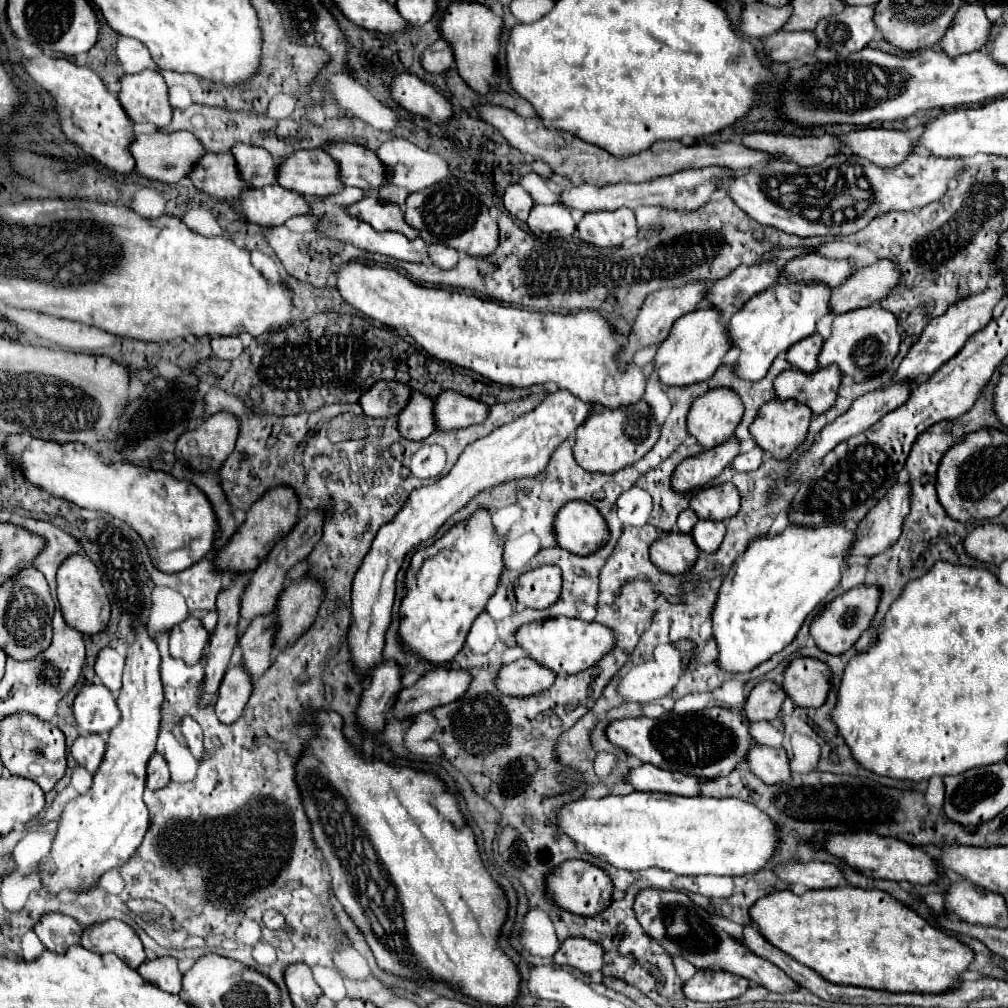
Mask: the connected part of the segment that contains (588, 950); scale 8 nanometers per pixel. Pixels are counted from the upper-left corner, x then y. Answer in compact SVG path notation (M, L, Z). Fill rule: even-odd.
M570 938L554 954L554 962L558 966L572 966L578 968L582 974L592 974L602 970L604 966L602 958L604 958L602 948L586 938Z

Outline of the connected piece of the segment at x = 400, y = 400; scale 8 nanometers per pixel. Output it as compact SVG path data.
M376 382L366 394L360 398L360 406L366 416L372 418L388 418L398 416L412 396L412 388L402 382Z

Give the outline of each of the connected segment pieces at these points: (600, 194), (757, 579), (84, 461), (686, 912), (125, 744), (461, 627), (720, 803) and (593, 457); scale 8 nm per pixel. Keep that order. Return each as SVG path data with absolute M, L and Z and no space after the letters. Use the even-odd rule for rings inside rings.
M700 168L700 170L680 170L680 174L670 174L668 178L656 178L652 182L642 184L608 184L608 186L594 186L594 184L580 184L572 186L564 192L560 192L560 202L568 206L570 210L582 210L582 212L596 212L596 210L618 210L618 208L630 208L636 206L668 206L674 210L696 210L704 206L710 198L710 194L716 190L716 178L734 176L732 170L722 168Z
M790 524L780 536L756 538L756 542L752 542L752 546L748 546L748 550L736 558L730 574L724 578L712 612L712 636L718 648L716 664L724 672L750 672L788 646L798 634L806 616L838 586L840 574L846 568L846 552L852 542L854 532L844 524L818 526L816 530L804 530Z
M18 434L18 436L6 438L6 450L8 450L12 462L16 462L16 466L20 466L24 476L32 484L44 488L48 494L74 502L80 508L110 512L112 516L130 524L146 542L154 566L164 572L180 572L180 570L200 562L214 546L216 532L220 530L218 518L216 518L214 508L212 508L210 500L206 498L206 494L188 480L178 480L172 474L156 472L152 468L134 466L128 462L112 462L112 460L104 458L96 448L86 448L84 444L78 444L78 442L58 444L58 442L30 438L28 434Z
M642 888L636 894L634 900L634 912L636 918L640 922L640 926L644 928L644 932L654 938L668 954L676 954L682 956L684 960L688 960L690 964L694 964L696 968L720 968L726 972L732 972L736 976L754 980L756 984L784 994L784 992L796 992L800 990L800 986L788 978L778 966L774 966L772 962L764 960L764 958L756 958L756 954L744 950L744 946L732 938L728 932L720 930L718 926L714 926L710 922L710 914L696 906L684 892L680 890L658 890L658 888Z
M136 616L132 630L136 640L128 646L124 686L118 696L118 708L122 712L120 724L110 732L106 754L94 774L92 788L64 808L52 852L40 866L44 890L50 894L88 888L104 872L122 866L138 850L148 830L148 808L142 800L142 792L146 788L146 764L156 750L160 732L164 686L160 680L158 644L148 634L146 622ZM50 866L56 866L54 874L48 874Z
M478 510L466 522L450 528L438 542L432 546L420 548L406 570L406 594L400 604L400 626L398 626L398 642L400 646L430 664L446 664L462 650L464 638L476 620L476 616L484 610L488 598L498 586L502 574L502 544L496 540L496 530L490 522L490 514L486 510Z
M630 792L626 796L606 796L600 800L580 798L556 810L558 832L568 836L580 850L594 858L606 858L614 868L642 872L660 868L678 876L742 876L758 872L774 854L778 836L774 822L750 802L738 798L706 798L706 796L674 796L662 792Z
M646 400L620 406L614 410L600 404L592 404L586 422L576 428L576 442L572 450L576 462L584 470L610 474L640 460L658 442L658 438L660 438L660 424Z

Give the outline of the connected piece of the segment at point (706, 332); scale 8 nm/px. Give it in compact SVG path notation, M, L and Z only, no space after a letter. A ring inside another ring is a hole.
M714 306L700 308L696 312L690 312L674 322L668 338L664 344L660 344L656 358L654 358L654 370L658 372L658 378L662 384L670 386L686 386L694 382L702 382L714 376L714 372L720 368L724 354L732 348L728 328L720 320L720 312Z

